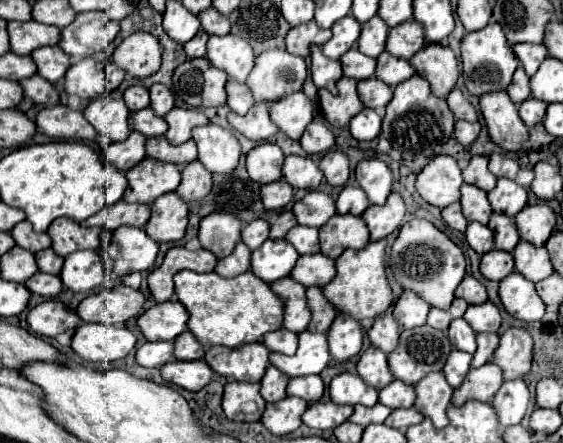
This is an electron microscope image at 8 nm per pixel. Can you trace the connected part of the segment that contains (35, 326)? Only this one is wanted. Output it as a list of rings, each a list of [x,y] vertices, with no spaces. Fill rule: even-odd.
[[[50,299],[28,313],[28,325],[34,333],[46,335],[46,337],[56,337],[58,333],[64,333],[66,329],[74,329],[80,325],[82,319],[78,319],[76,311],[68,309],[62,301]]]

